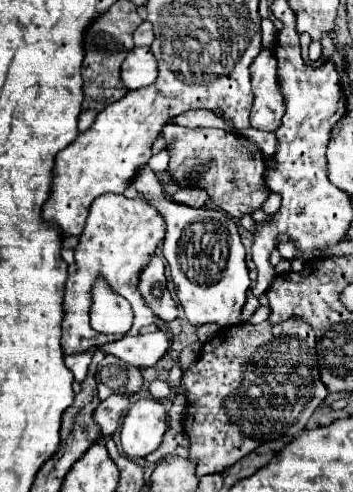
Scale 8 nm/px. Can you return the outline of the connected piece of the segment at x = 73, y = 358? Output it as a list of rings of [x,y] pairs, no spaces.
[[[93,350],[75,352],[75,354],[67,354],[65,356],[65,364],[73,372],[77,382],[81,382],[87,376],[87,366],[91,364],[91,356],[93,356]]]

